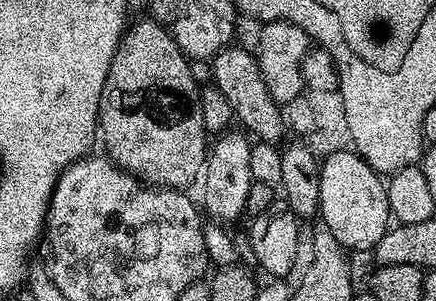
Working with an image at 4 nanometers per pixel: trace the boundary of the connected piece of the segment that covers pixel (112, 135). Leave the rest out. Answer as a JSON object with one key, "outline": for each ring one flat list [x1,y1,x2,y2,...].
{"outline":[[143,16,140,22,132,21,124,29,123,36,119,40,119,47,113,56,113,64,109,68,109,76,103,85,103,95,99,101,99,124,101,142,107,145,106,157,110,158,116,166,126,170,128,174,134,174,136,178,155,188,187,188,191,181,198,179,204,173,207,155,209,153,209,133,203,126,202,108,199,103,200,83,195,83,195,74,191,71,192,63,183,55,181,48,177,48,175,39,171,37,170,29,162,22,156,22,150,16]]}

